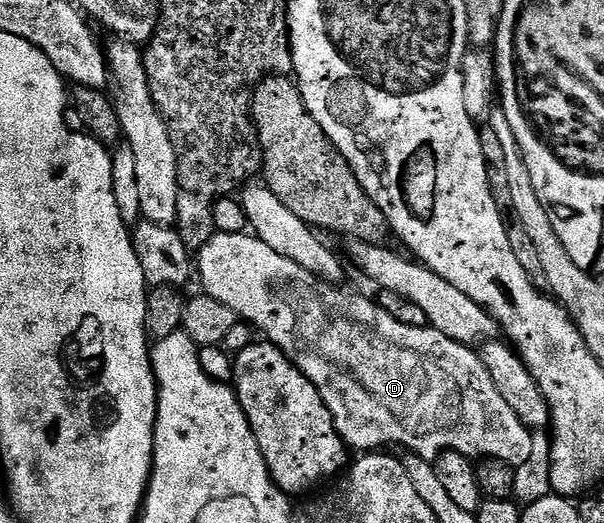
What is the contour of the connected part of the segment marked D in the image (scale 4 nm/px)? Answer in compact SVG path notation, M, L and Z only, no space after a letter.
M218 232L196 254L195 269L199 277L201 273L201 289L205 295L217 300L224 307L230 308L242 322L252 326L260 336L262 333L265 336L262 338L268 344L283 351L283 355L287 355L289 362L295 367L299 367L299 371L303 371L303 375L307 375L307 379L311 379L311 383L319 391L327 411L331 413L331 419L335 423L339 435L350 450L381 451L389 447L385 445L398 445L399 448L406 449L404 451L406 454L421 457L422 460L430 463L436 461L437 456L441 453L455 452L462 453L463 456L470 459L489 458L505 461L514 467L526 463L530 458L532 432L517 418L515 411L511 411L511 407L507 407L507 403L495 387L495 379L491 379L487 367L483 367L480 356L470 346L460 345L455 339L447 339L447 335L434 329L407 327L407 323L399 323L399 319L391 319L391 315L387 315L387 311L383 311L383 307L379 307L372 296L356 297L353 293L344 293L344 288L331 285L328 281L320 281L318 277L311 275L311 271L299 267L299 263L291 263L291 259L283 259L283 255L275 255L275 251L271 251L271 247L267 247L267 243L263 243L248 232L235 235Z

